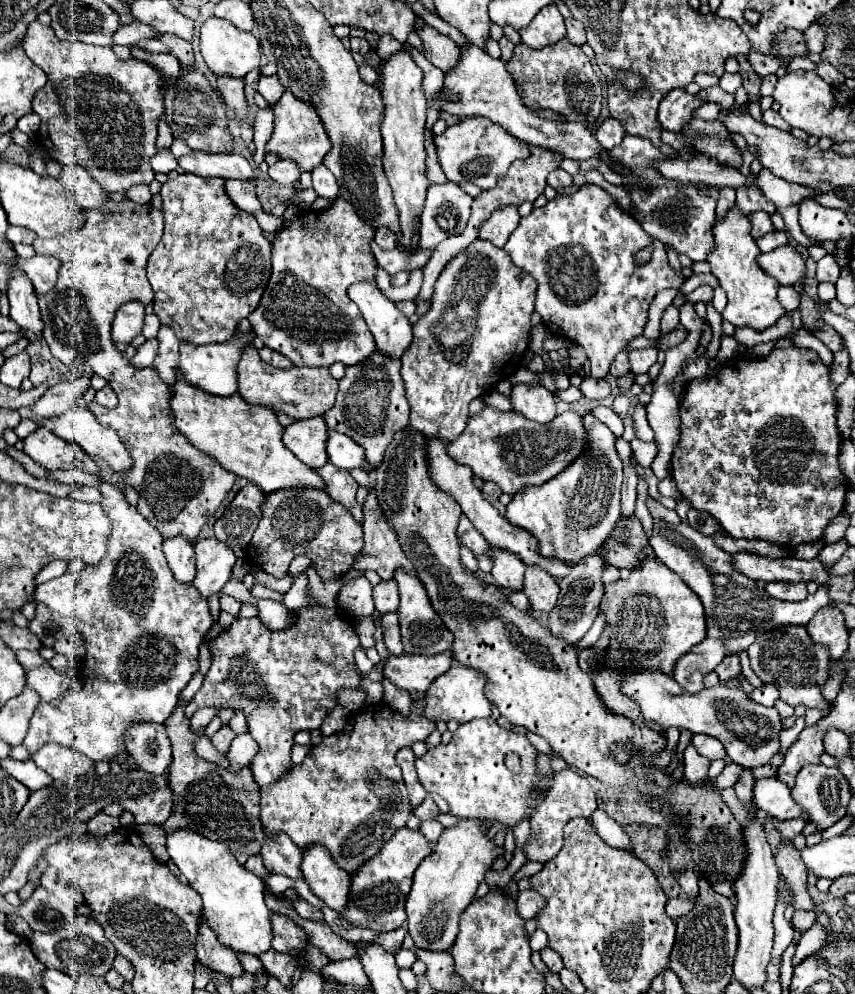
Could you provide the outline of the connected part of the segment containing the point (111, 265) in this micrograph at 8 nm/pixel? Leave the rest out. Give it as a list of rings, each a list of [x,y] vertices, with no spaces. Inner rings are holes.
[[[108,200],[102,208],[86,210],[86,224],[82,230],[54,236],[50,240],[36,238],[36,252],[48,254],[60,260],[60,272],[58,272],[58,284],[54,290],[50,290],[46,296],[40,296],[40,310],[42,320],[46,324],[44,328],[44,340],[48,342],[52,354],[58,360],[70,360],[80,362],[88,368],[92,368],[98,376],[108,380],[112,390],[120,402],[114,410],[106,410],[96,402],[89,404],[89,409],[102,426],[114,428],[120,436],[122,444],[132,454],[134,466],[130,472],[124,472],[124,484],[132,484],[140,498],[138,498],[138,512],[164,536],[186,536],[190,542],[198,538],[200,528],[208,522],[210,516],[214,516],[216,508],[222,504],[226,494],[236,482],[236,476],[232,472],[226,472],[214,458],[206,456],[198,448],[190,446],[186,438],[176,430],[172,408],[170,408],[170,388],[160,380],[160,376],[152,368],[136,368],[132,360],[120,352],[114,342],[110,340],[110,324],[114,320],[114,312],[120,304],[130,300],[140,300],[142,304],[150,304],[154,300],[154,292],[150,288],[150,282],[146,280],[146,262],[152,250],[156,248],[158,240],[162,238],[162,212],[156,210],[150,204],[136,204],[132,200],[112,202]]]

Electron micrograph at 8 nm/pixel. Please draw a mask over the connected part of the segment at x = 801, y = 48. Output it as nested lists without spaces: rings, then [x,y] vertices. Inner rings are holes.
[[[786,30],[786,32],[780,32],[776,38],[778,38],[778,40],[774,40],[776,50],[778,50],[784,58],[786,58],[786,56],[804,56],[804,54],[808,54],[802,32],[794,32],[794,30],[788,32],[788,30]]]

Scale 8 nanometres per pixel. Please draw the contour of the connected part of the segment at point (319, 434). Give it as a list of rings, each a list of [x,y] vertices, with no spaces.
[[[308,418],[290,424],[284,430],[284,446],[306,466],[320,468],[328,462],[326,456],[326,422],[324,418]]]

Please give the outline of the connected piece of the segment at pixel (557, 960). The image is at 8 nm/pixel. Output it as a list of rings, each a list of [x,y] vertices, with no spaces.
[[[544,948],[544,950],[540,952],[540,956],[542,956],[542,962],[544,962],[552,972],[560,972],[560,970],[564,968],[562,958],[560,958],[552,948]]]

